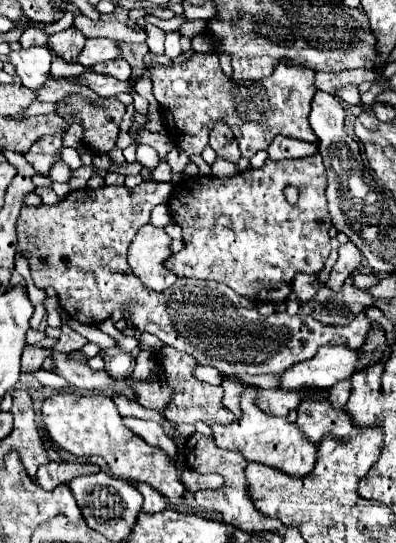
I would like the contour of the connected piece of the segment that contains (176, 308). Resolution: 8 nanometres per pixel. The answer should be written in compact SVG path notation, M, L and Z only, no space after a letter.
M140 183L134 189L126 185L104 185L98 189L78 189L70 191L60 203L56 205L22 205L16 233L18 233L18 251L28 259L34 285L38 289L54 287L60 299L60 307L80 323L98 325L104 319L112 317L114 311L128 315L130 321L140 329L160 337L162 343L176 347L188 355L194 355L200 365L210 363L222 375L262 375L274 373L282 375L294 363L312 359L322 345L342 345L348 349L358 349L366 341L366 331L370 329L370 321L360 313L348 325L324 325L316 321L312 315L272 315L262 317L256 301L238 295L230 287L216 283L216 281L202 281L202 279L178 279L174 287L166 291L150 291L140 279L132 273L128 265L128 249L136 235L136 231L148 223L150 211L158 203L168 203L174 183Z

